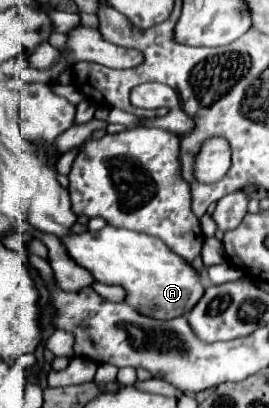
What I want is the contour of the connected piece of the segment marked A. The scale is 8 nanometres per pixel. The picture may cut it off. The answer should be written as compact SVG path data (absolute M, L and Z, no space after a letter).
M105 226L97 232L61 236L61 244L69 258L89 270L97 282L109 286L123 286L127 290L125 302L137 312L167 320L187 314L203 296L203 280L189 262L173 254L159 238L145 236L133 230Z

